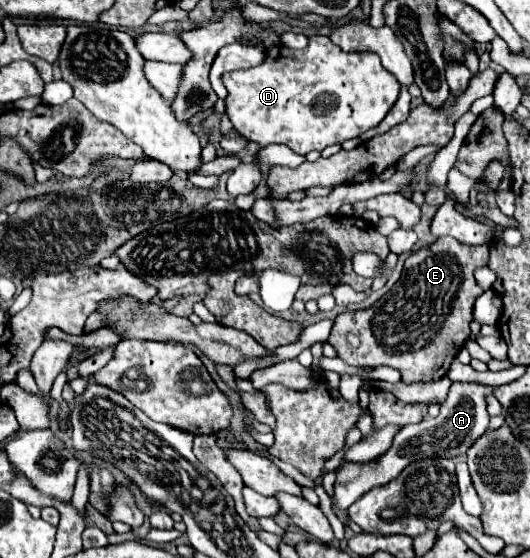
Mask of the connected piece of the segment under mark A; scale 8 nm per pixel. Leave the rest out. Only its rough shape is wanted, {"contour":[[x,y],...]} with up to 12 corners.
{"contour":[[452,382],[436,418],[400,428],[376,460],[342,462],[346,510],[420,458],[456,458],[488,430],[494,386]]}

